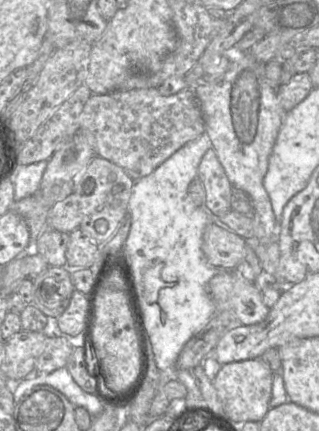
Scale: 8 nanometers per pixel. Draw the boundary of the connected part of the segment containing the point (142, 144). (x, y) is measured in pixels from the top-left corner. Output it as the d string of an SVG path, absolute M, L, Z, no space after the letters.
M157 88L91 94L80 115L80 127L95 137L95 154L120 166L133 180L149 175L179 148L205 132L200 104L191 88L170 96L162 96Z

